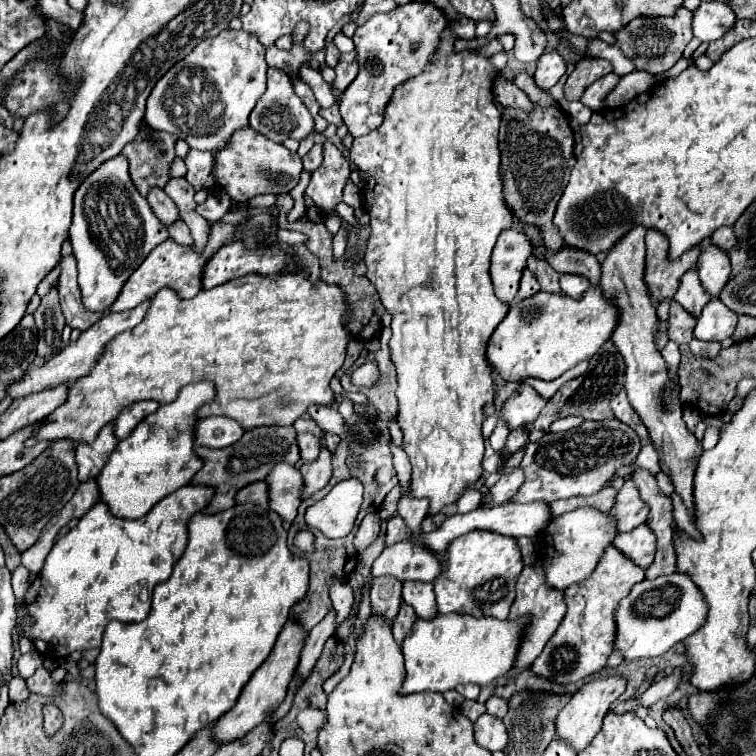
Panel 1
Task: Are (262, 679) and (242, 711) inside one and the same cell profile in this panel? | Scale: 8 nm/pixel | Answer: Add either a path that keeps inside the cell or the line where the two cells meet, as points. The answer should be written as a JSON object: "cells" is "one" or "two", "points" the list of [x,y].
{"cells":"one","points":[[252,697]]}

